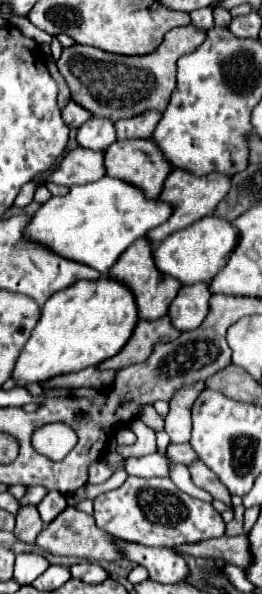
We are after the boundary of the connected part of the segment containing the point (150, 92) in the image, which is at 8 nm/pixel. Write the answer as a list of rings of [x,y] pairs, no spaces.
[[[194,25],[176,27],[174,31],[166,33],[166,39],[154,53],[142,57],[114,55],[98,51],[96,47],[72,45],[62,51],[58,69],[72,91],[72,99],[78,105],[86,107],[96,117],[110,117],[112,121],[118,121],[126,117],[136,117],[146,109],[164,111],[170,103],[172,91],[176,89],[176,61],[182,55],[188,55],[198,49],[204,39],[206,31]]]

